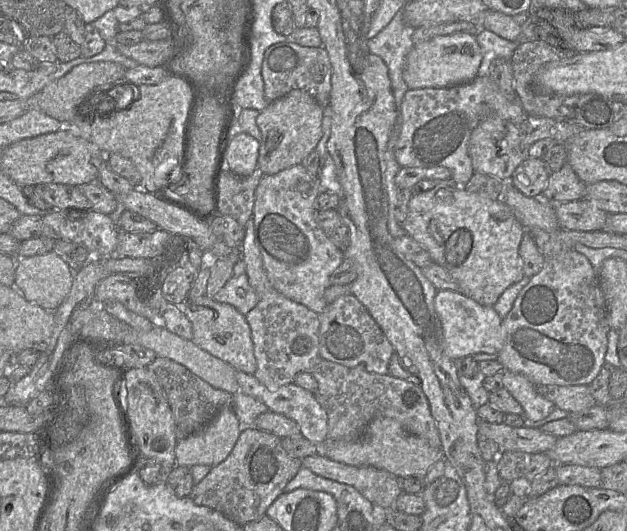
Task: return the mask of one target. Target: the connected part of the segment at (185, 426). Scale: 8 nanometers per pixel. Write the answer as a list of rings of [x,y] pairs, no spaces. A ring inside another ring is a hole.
[[[156,357],[147,367],[154,375],[170,405],[177,440],[182,440],[208,425],[225,407],[232,407],[233,395],[216,389],[183,365],[165,357]]]

